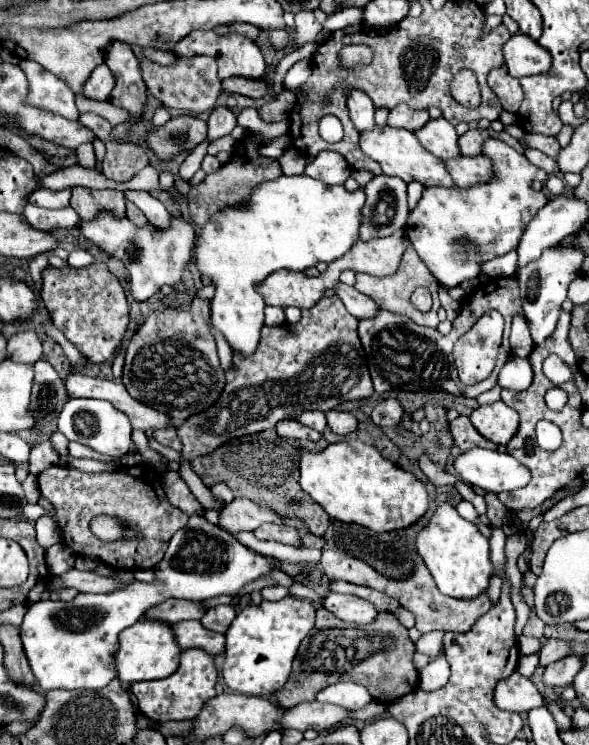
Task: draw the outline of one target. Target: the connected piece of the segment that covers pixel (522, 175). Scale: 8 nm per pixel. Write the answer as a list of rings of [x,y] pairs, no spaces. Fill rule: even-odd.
[[[488,139],[484,143],[484,155],[494,161],[496,177],[490,183],[470,189],[426,187],[406,223],[408,239],[444,287],[456,287],[462,281],[478,277],[484,261],[516,249],[526,225],[548,201],[542,191],[532,189],[534,181],[544,183],[548,179],[546,171],[534,167],[522,153],[498,139]]]

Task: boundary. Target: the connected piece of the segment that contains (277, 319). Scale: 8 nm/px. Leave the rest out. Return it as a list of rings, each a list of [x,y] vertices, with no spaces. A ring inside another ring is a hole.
[[[266,307],[266,325],[282,325],[284,321],[284,311],[280,307]]]

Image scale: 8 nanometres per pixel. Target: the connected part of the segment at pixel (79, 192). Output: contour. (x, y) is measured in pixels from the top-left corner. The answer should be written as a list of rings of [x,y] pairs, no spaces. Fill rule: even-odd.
[[[74,187],[70,205],[78,213],[80,221],[90,221],[104,211],[116,217],[126,217],[126,197],[122,191],[94,191],[86,187]]]

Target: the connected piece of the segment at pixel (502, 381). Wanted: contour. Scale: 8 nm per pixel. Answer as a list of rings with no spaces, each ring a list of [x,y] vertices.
[[[512,357],[500,369],[498,385],[506,387],[506,389],[514,389],[514,391],[524,391],[530,387],[532,377],[534,377],[534,373],[532,373],[530,361],[520,359],[520,357]]]

